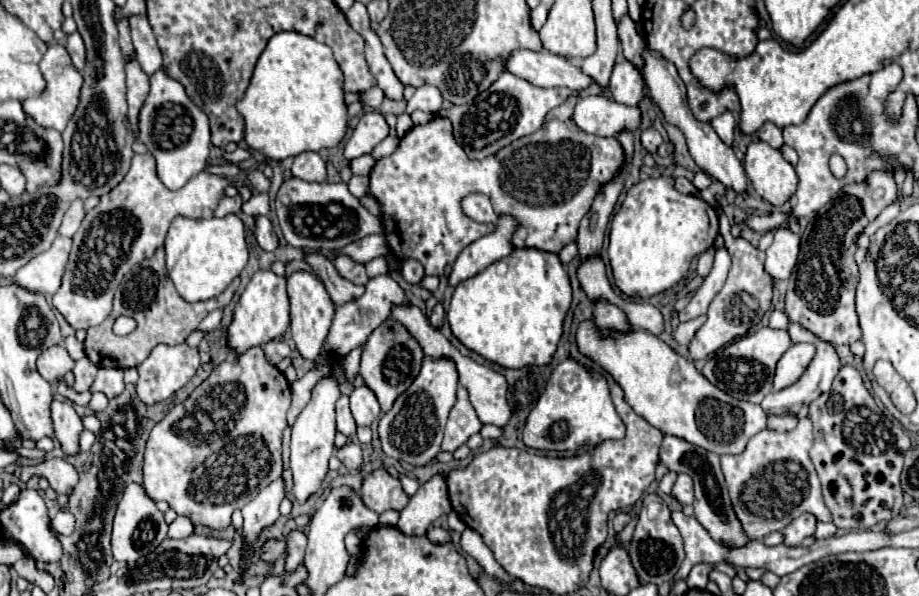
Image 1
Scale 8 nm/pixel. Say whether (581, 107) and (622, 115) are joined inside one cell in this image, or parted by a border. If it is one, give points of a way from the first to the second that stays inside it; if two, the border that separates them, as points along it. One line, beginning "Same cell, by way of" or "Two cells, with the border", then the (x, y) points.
Same cell, by way of (602, 107)

